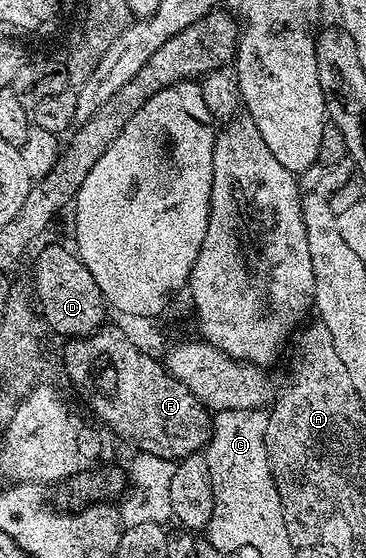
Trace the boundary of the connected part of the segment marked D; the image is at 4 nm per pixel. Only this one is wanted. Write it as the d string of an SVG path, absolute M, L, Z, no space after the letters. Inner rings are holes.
M65 247L43 248L37 255L37 264L33 267L33 283L37 286L35 303L39 308L40 318L55 334L65 335L64 337L84 337L92 335L106 322L105 295L99 289L99 285L95 285L91 269L83 265L76 250L69 248L68 251Z

